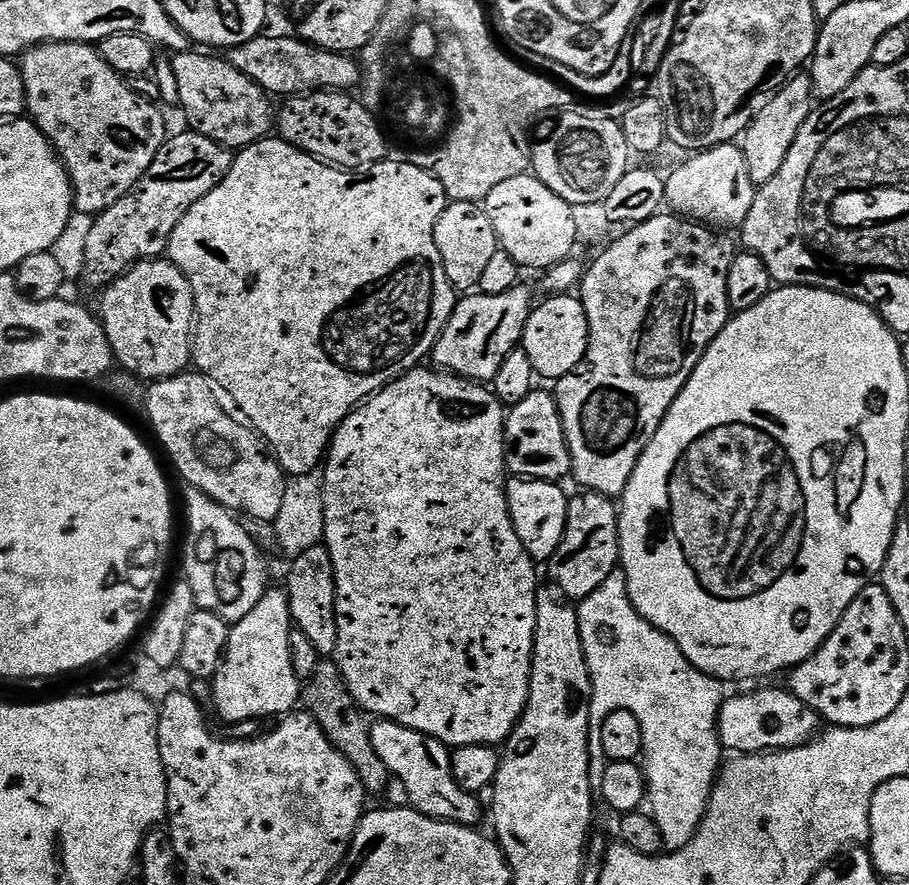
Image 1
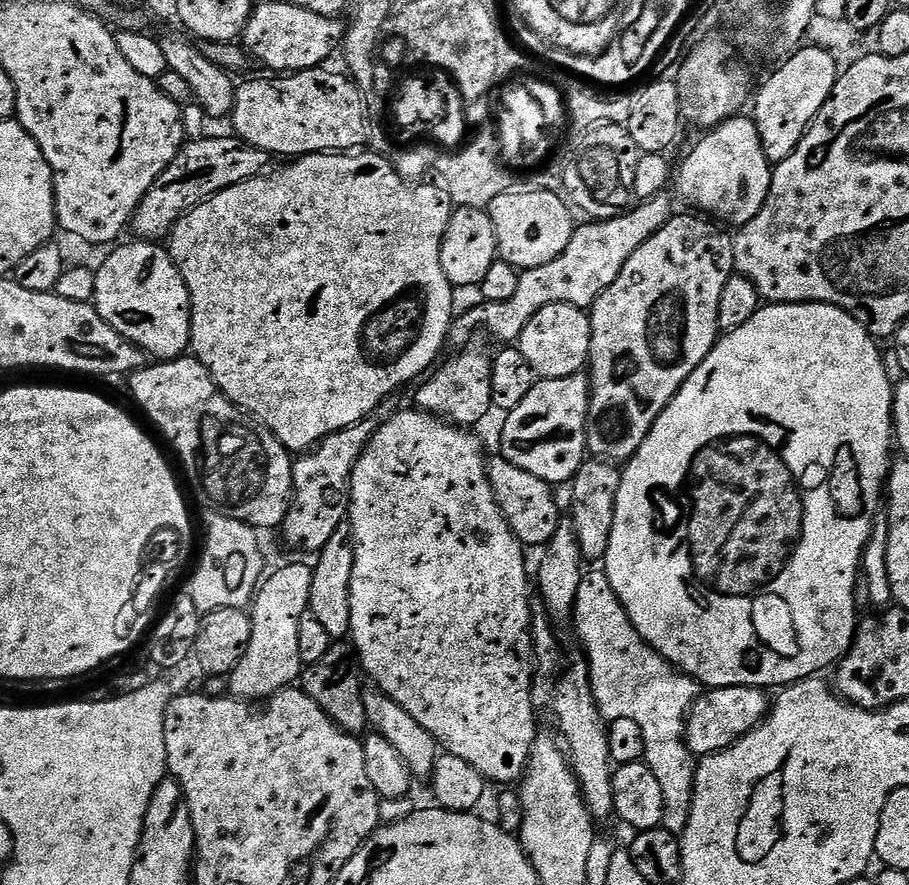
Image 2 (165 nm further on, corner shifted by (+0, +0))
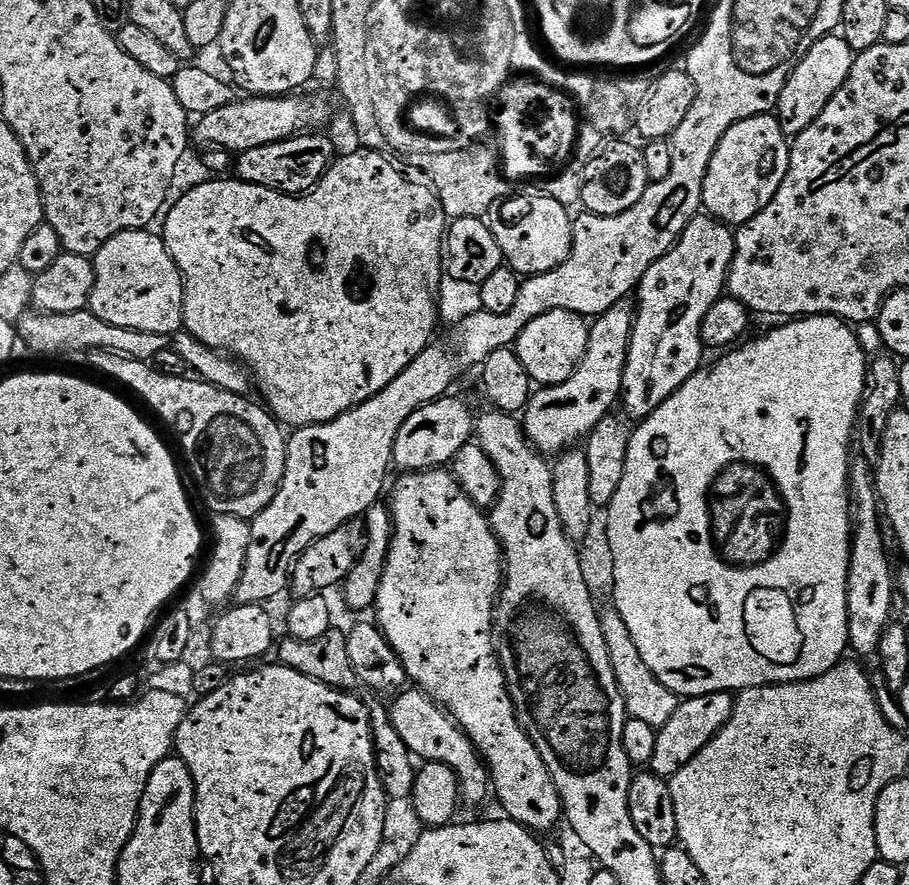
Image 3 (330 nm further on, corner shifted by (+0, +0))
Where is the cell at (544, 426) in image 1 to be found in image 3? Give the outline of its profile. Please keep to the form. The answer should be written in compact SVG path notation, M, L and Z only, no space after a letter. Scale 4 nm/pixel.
M628 298L619 300L610 310L595 317L588 330L586 354L574 374L570 374L566 382L549 384L533 391L532 399L522 413L522 427L529 444L537 452L547 453L548 444L544 440L560 440L556 444L557 453L569 451L570 445L579 445L598 426L598 422L615 409L612 408L615 404L617 407L624 390L624 367L633 319L634 304Z

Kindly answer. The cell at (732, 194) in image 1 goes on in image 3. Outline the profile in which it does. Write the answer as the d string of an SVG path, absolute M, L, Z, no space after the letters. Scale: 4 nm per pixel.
M765 114L746 118L730 126L722 142L718 142L718 150L714 150L710 158L710 166L706 170L706 182L702 186L703 211L729 226L739 226L750 222L750 218L757 216L778 194L778 186L782 186L782 178L786 178L789 151L789 137L784 135L779 119L775 115Z

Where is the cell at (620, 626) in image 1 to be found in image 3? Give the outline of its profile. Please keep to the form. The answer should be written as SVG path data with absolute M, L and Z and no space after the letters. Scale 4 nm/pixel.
M608 606L600 612L602 638L606 638L606 650L610 650L610 666L614 666L614 678L618 678L620 693L624 699L624 711L629 717L638 722L646 722L659 730L670 722L676 707L680 705L681 697L671 692L642 662L642 654L638 654L638 646L634 646L634 638L630 638L630 630L626 622L622 622L622 614L618 614L615 607Z

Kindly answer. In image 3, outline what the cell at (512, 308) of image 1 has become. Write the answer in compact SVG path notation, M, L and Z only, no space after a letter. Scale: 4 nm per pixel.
M455 394L444 396L429 404L424 404L398 430L398 438L394 442L392 463L401 473L427 472L440 470L451 465L452 459L462 450L462 446L470 443L474 436L474 412L467 408Z

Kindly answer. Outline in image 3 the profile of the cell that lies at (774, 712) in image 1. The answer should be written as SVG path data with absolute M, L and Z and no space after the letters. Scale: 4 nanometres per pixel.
M715 692L681 699L670 722L666 722L666 726L662 726L656 733L658 742L654 745L654 758L650 765L651 773L663 778L678 774L678 770L682 770L686 762L693 760L722 731L726 722L730 722L730 714L735 705L733 693L730 692Z

